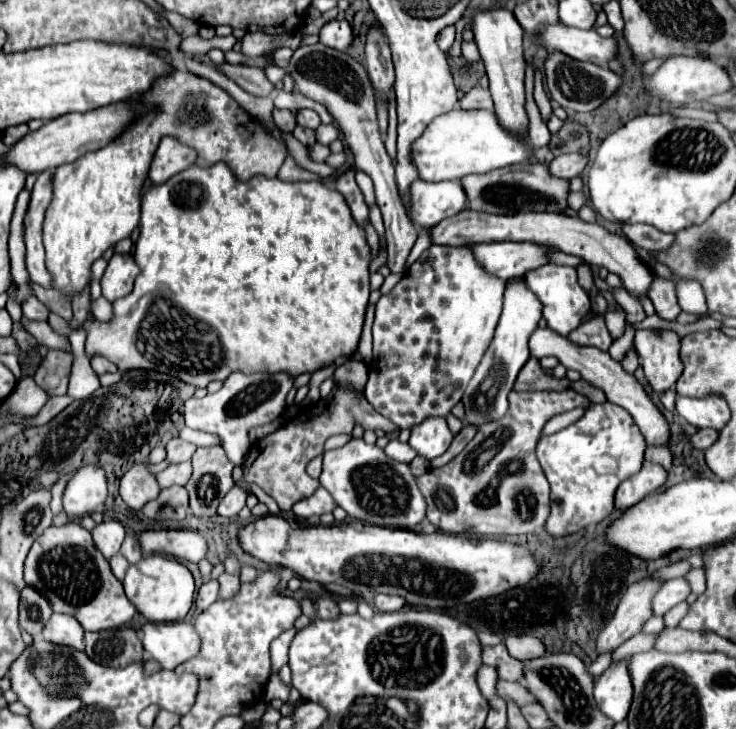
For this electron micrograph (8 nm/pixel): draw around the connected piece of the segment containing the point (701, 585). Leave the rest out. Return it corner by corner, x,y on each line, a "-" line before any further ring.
691,569
691,571
685,575
685,579
689,581
693,593
701,595
701,593
705,591
705,581
707,581
707,579
705,579
705,571
703,571
703,569

